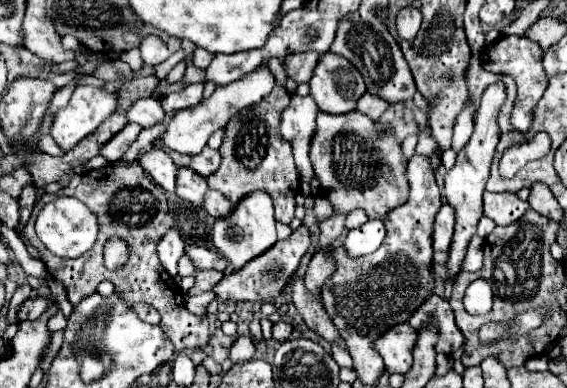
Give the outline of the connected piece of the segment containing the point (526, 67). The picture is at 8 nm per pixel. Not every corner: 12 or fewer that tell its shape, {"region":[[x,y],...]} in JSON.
{"region":[[500,37],[486,49],[488,71],[518,85],[512,125],[528,131],[548,87],[542,47]]}

